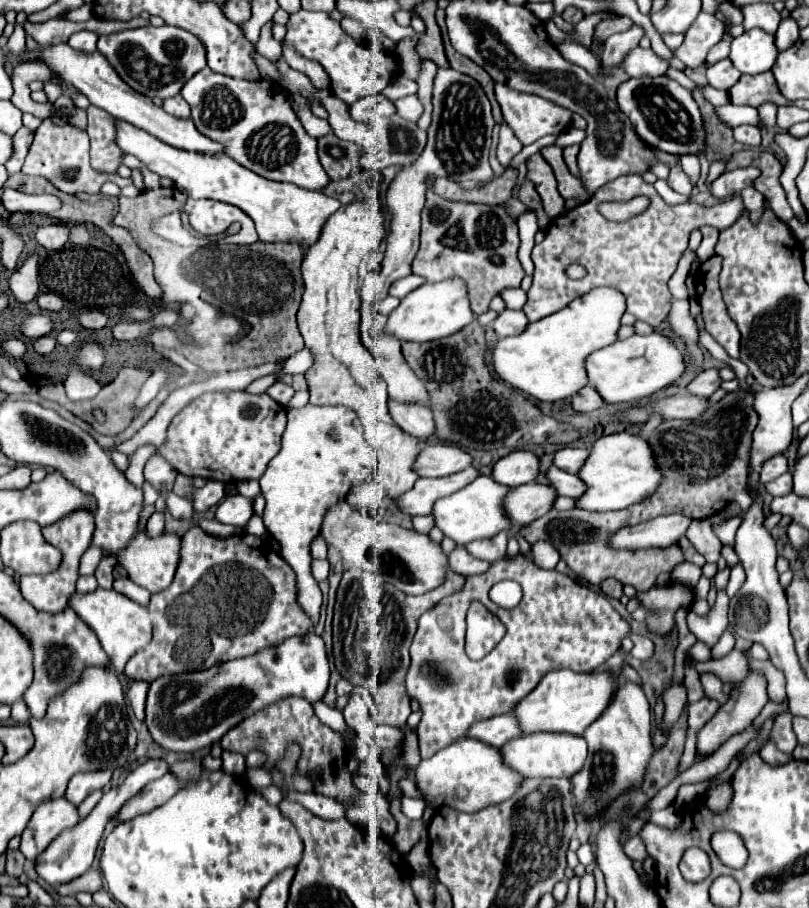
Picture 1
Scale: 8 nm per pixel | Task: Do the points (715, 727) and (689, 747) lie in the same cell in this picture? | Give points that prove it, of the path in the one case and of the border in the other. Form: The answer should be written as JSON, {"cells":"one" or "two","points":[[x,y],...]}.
{"cells":"two","points":[[696,756],[696,734],[716,714],[721,705]]}

